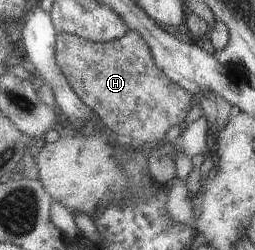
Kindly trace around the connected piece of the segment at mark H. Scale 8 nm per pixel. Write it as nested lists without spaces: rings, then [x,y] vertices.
[[[126,30],[118,39],[107,42],[91,42],[74,34],[57,32],[54,38],[54,59],[72,91],[82,103],[116,135],[131,137],[133,142],[142,141],[145,147],[156,145],[164,133],[184,120],[190,109],[187,91],[168,79],[154,63],[149,47],[139,33]]]

